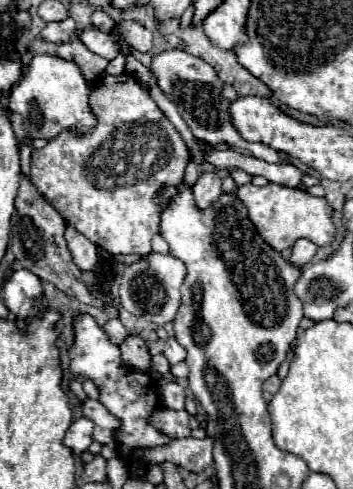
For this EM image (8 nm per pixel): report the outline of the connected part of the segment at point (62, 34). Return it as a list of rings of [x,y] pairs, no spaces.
[[[69,16],[59,22],[49,22],[47,28],[41,32],[41,38],[55,44],[63,44],[71,40],[71,32],[75,32],[75,20]]]

